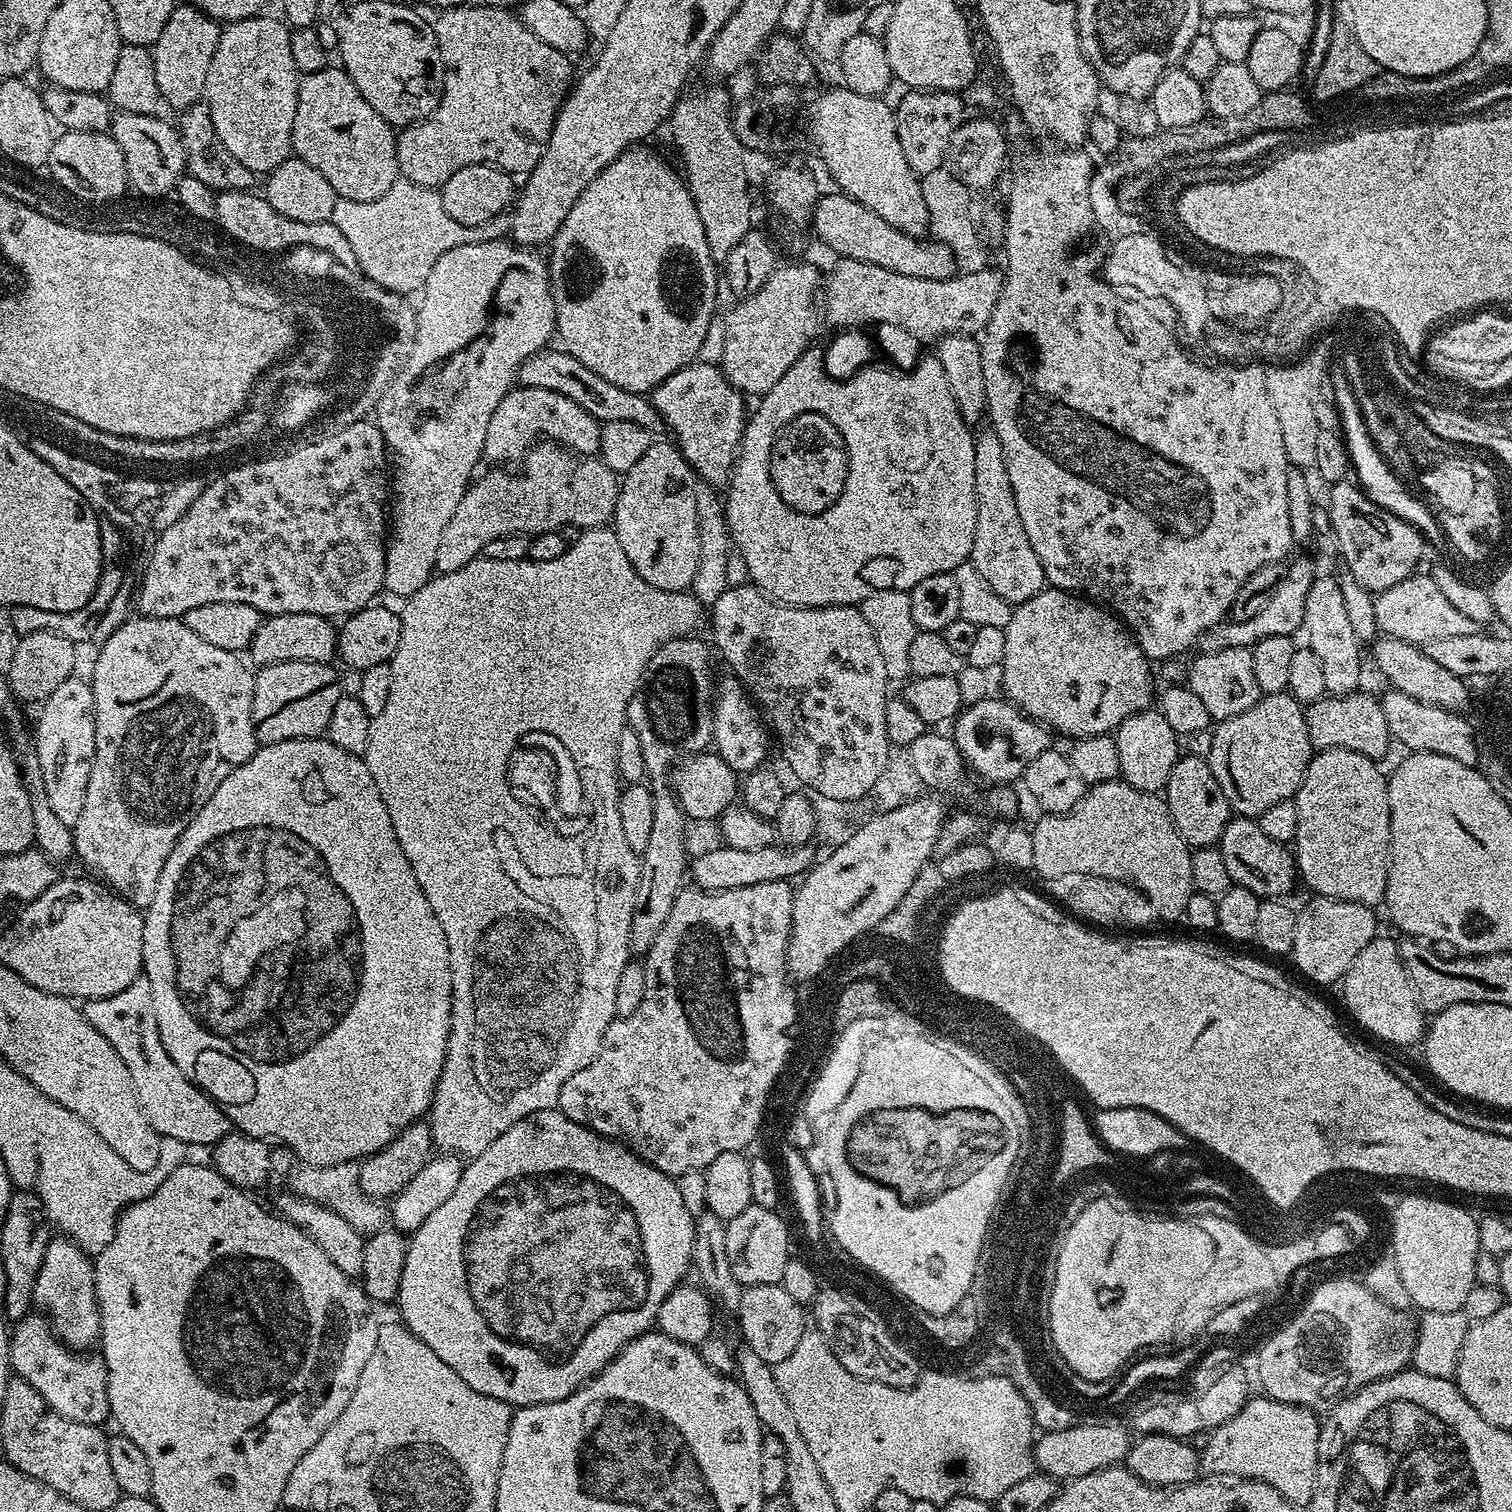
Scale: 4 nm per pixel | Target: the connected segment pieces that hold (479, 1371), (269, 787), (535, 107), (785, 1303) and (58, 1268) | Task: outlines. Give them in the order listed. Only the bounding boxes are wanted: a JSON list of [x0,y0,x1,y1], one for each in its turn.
[[398,1108,696,1408],[143,738,452,1166],[396,6,572,189],[734,1283,806,1365],[33,1238,100,1350]]

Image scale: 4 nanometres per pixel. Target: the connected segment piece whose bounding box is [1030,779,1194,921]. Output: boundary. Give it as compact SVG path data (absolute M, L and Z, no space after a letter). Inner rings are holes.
M1108 780L1105 784L1091 785L1085 791L1084 797L1081 798L1079 804L1072 809L1071 812L1061 812L1059 814L1044 814L1039 817L1041 820L1037 822L1036 829L1031 829L1033 858L1031 867L1036 868L1036 872L1040 876L1044 876L1045 881L1055 880L1062 874L1082 874L1083 876L1097 876L1098 878L1106 878L1107 880L1118 880L1122 884L1129 885L1141 892L1148 899L1150 906L1154 906L1157 917L1162 921L1176 920L1179 916L1183 917L1188 910L1188 901L1194 892L1192 882L1192 852L1187 844L1178 834L1178 830L1172 824L1172 815L1168 812L1168 805L1159 795L1151 792L1143 792L1142 790L1134 790L1134 786L1124 783L1123 780Z

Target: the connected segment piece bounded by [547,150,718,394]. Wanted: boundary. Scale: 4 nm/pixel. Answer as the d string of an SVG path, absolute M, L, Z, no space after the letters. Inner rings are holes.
M629 150L623 156L619 156L614 162L610 162L610 166L606 166L596 175L594 182L590 182L590 186L586 186L586 190L582 190L582 194L578 198L576 208L616 208L616 216L596 216L592 220L592 225L587 228L584 220L579 214L573 214L562 222L562 226L556 232L556 239L551 241L552 260L547 261L550 279L552 281L552 297L554 298L554 310L556 311L556 332L558 340L560 336L562 348L569 352L574 358L578 358L578 362L582 362L586 366L590 366L590 370L594 370L594 374L598 374L602 378L606 378L606 382L610 382L614 386L622 386L622 390L630 390L641 394L651 393L653 388L659 386L663 380L670 378L670 374L674 374L678 370L682 370L688 364L684 358L676 358L676 317L668 316L668 309L664 303L661 303L660 291L657 289L657 268L660 268L660 258L668 250L671 244L680 244L685 248L691 249L695 253L696 260L700 260L701 274L706 282L718 282L718 266L709 254L706 246L706 232L702 230L702 218L698 218L698 210L692 201L692 193L688 191L685 181L672 173L672 168L660 156L647 156L644 152L636 152L640 150ZM588 260L592 263L592 268L596 271L596 277L592 280L592 285L584 284L580 288L580 283L588 276Z

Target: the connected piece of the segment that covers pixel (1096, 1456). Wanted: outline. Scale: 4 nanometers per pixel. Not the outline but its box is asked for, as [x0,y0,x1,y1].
[1034,1422,1130,1481]

